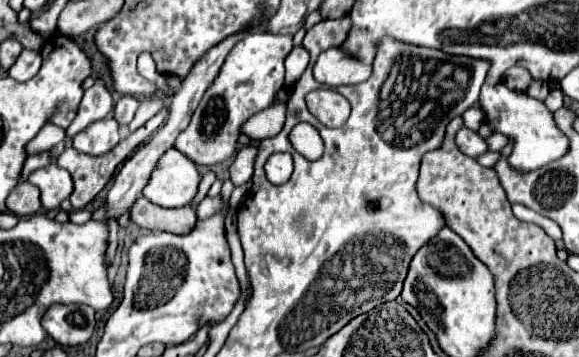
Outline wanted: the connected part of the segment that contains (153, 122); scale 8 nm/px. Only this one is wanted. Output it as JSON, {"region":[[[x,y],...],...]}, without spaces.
{"region":[[[162,109],[162,111],[160,111],[158,115],[154,115],[144,127],[140,127],[140,129],[134,131],[134,133],[130,133],[130,135],[128,135],[126,139],[122,139],[112,151],[108,151],[108,153],[104,153],[104,155],[88,157],[88,155],[84,155],[84,153],[76,153],[76,149],[72,149],[72,147],[66,147],[66,149],[64,149],[64,153],[56,159],[56,163],[58,163],[62,169],[70,171],[70,175],[72,175],[72,179],[74,179],[74,193],[72,193],[72,197],[70,197],[74,209],[84,209],[84,207],[106,187],[106,183],[110,181],[110,177],[112,177],[112,173],[116,171],[116,167],[140,145],[140,141],[148,139],[148,137],[162,125],[166,113],[168,113],[168,111]]]}

